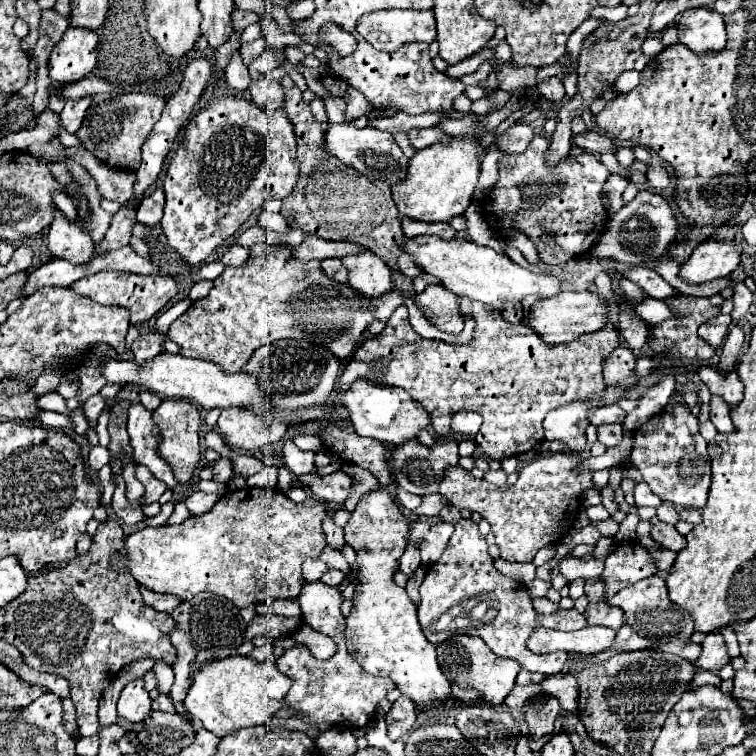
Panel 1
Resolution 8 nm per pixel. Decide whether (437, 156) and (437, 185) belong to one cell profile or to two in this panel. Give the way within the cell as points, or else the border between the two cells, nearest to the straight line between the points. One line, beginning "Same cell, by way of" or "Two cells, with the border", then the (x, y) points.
Same cell, by way of (435, 171)

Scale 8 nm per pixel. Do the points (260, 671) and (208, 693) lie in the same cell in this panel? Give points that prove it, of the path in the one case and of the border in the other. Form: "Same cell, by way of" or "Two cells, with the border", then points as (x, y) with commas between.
Same cell, by way of (214, 689)

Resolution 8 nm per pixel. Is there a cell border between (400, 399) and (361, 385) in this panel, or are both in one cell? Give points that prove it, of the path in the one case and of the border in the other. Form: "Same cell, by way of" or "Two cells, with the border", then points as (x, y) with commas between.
Same cell, by way of (376, 399)

